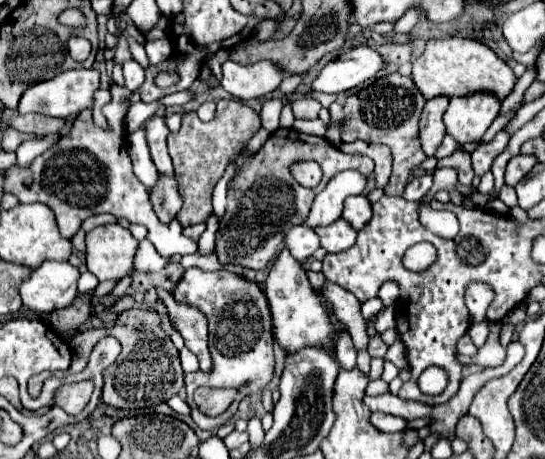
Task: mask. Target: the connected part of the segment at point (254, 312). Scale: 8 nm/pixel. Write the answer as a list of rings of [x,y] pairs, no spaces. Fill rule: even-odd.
[[[188,269],[182,277],[182,281],[176,285],[172,297],[178,303],[196,305],[208,319],[208,345],[214,359],[214,371],[210,375],[187,373],[184,375],[186,389],[186,402],[192,409],[192,419],[200,429],[218,429],[224,425],[224,421],[232,415],[232,411],[226,411],[216,417],[200,415],[194,402],[194,392],[201,386],[223,387],[223,383],[230,383],[230,387],[240,389],[238,399],[242,399],[250,391],[264,389],[272,375],[274,375],[274,341],[272,341],[272,317],[268,299],[262,291],[262,287],[256,281],[250,281],[238,273],[232,273],[228,269],[220,269],[214,273],[206,273],[200,269]]]

